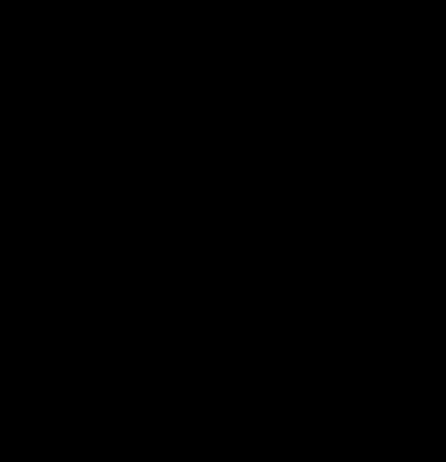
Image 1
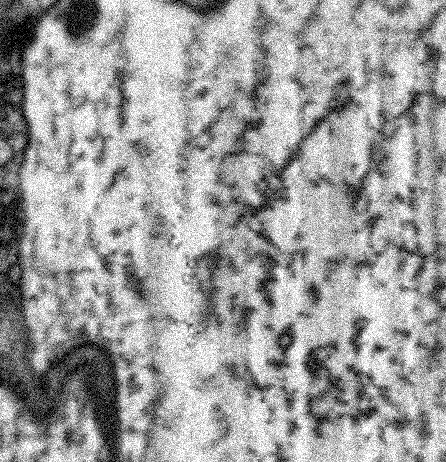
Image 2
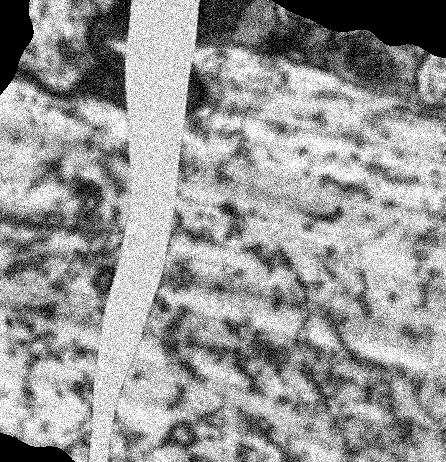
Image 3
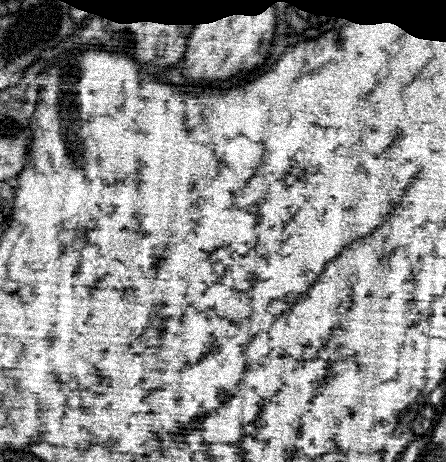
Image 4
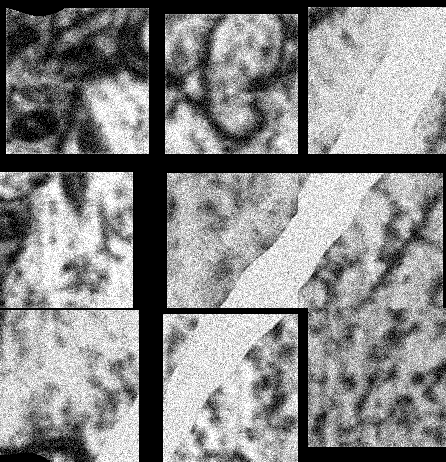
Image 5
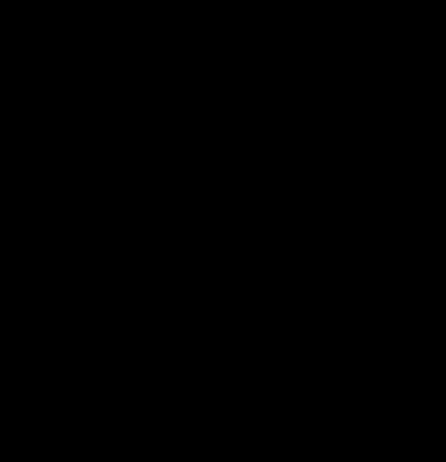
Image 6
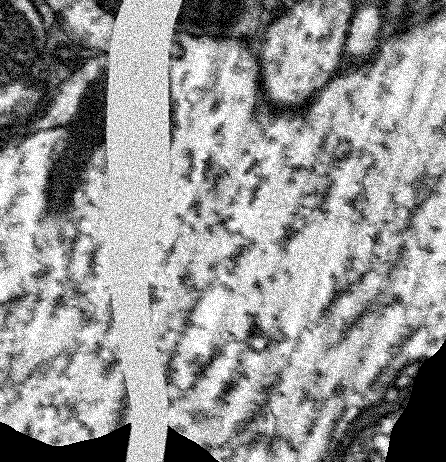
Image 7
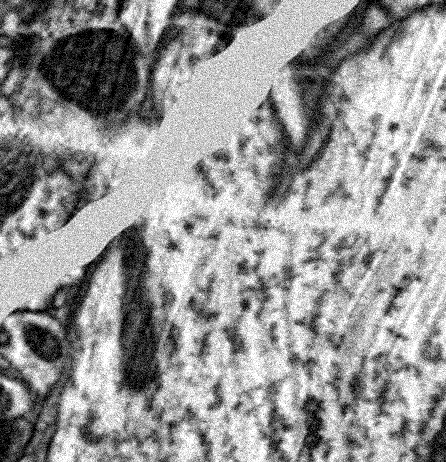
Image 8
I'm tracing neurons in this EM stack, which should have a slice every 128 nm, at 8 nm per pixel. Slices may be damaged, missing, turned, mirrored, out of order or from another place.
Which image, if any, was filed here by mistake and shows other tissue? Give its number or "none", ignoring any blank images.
none

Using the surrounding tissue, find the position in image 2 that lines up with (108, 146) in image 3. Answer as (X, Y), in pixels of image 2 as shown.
(147, 399)

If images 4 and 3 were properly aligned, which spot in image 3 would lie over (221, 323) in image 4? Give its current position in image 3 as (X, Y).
(244, 293)

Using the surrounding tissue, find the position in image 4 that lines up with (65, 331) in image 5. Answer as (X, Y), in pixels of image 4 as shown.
(46, 338)

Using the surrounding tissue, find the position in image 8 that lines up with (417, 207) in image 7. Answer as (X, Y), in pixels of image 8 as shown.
(411, 215)

